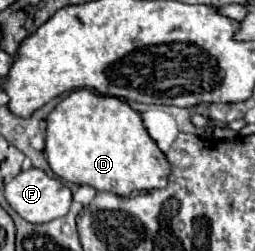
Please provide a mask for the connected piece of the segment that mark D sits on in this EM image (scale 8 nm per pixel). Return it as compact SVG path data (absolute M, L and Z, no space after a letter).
M76 89L46 117L44 155L56 177L128 197L134 189L166 187L170 163L142 125L142 117L118 97Z

